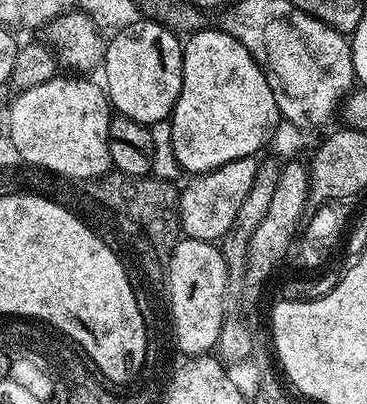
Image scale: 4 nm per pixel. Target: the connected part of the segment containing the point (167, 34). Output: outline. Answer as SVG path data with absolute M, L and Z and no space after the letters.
M150 19L125 26L114 36L106 42L101 66L107 100L114 112L148 127L168 120L181 95L184 42L178 41L168 26Z

